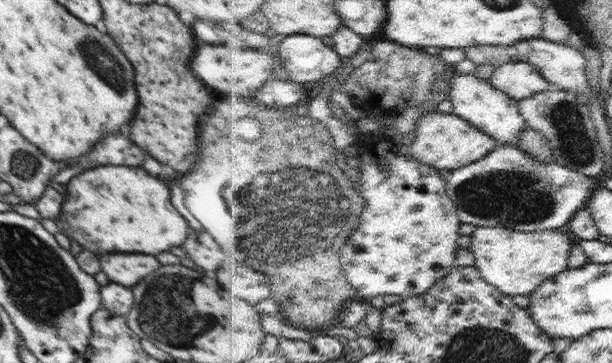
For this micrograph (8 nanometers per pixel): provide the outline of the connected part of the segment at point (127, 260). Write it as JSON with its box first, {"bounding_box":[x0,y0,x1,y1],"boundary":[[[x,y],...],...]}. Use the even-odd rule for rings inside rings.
{"bounding_box":[99,253,161,285],"boundary":[[[105,253],[99,255],[99,263],[101,271],[105,271],[111,281],[121,285],[135,285],[143,275],[149,275],[153,269],[161,267],[155,257],[139,253]]]}

